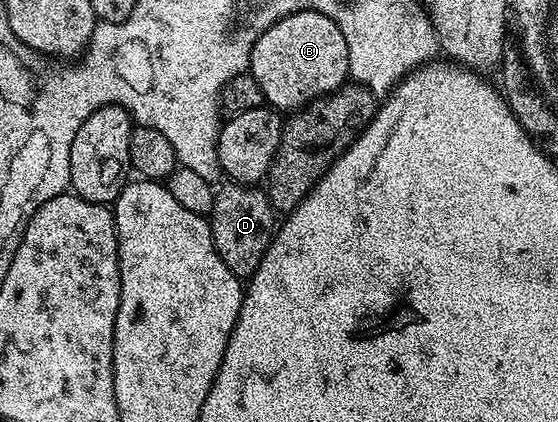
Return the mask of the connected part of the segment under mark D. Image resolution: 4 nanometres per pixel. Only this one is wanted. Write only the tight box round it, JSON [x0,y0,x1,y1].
[210,183,278,279]

